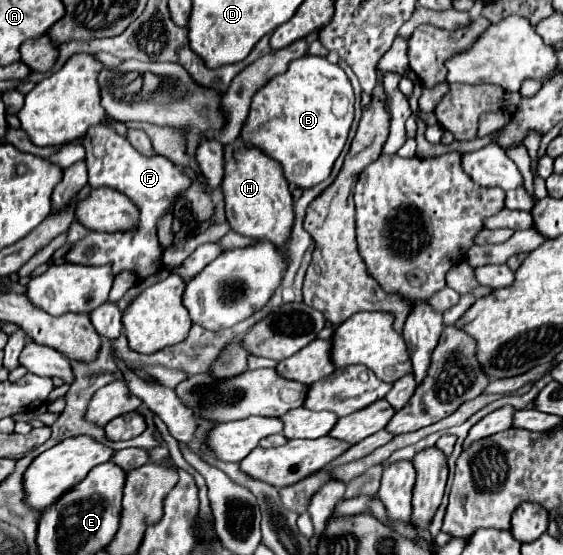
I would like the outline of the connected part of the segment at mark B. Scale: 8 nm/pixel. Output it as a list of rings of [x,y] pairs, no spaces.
[[[304,56],[292,60],[288,70],[272,78],[264,88],[260,88],[250,104],[248,118],[244,120],[240,138],[246,148],[258,148],[282,166],[284,178],[296,188],[312,188],[326,180],[336,158],[340,156],[346,136],[354,118],[354,94],[348,76],[336,64],[330,64],[320,56]]]

